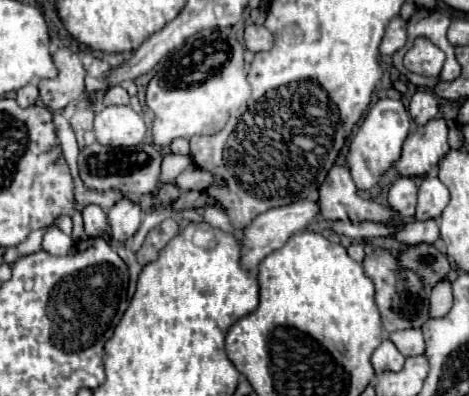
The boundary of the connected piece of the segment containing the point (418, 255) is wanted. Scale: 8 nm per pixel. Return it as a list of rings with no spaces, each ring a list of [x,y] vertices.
[[[421,243],[417,247],[409,247],[409,251],[399,257],[399,263],[405,269],[413,269],[415,273],[419,273],[421,281],[427,287],[433,287],[437,281],[441,281],[449,273],[447,255],[441,253],[437,243],[433,245]]]

